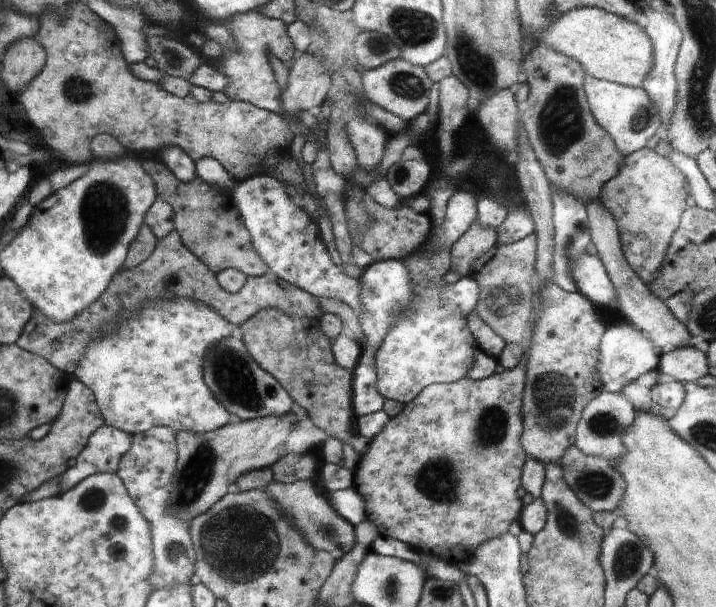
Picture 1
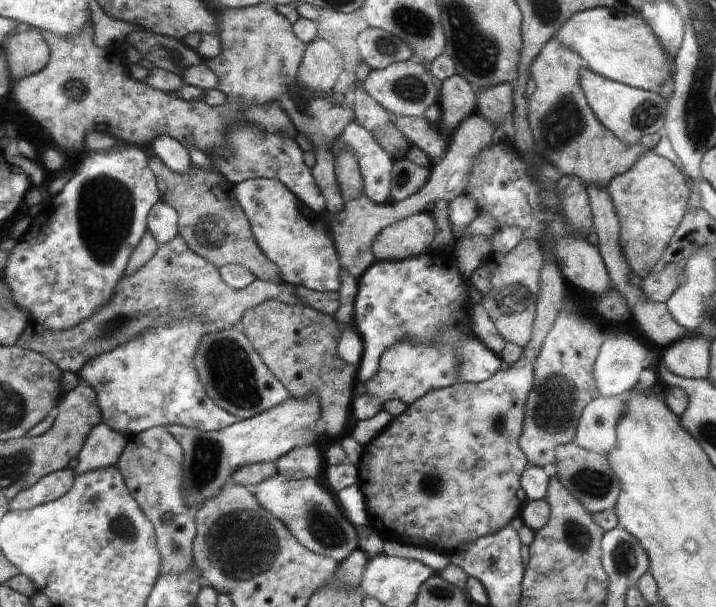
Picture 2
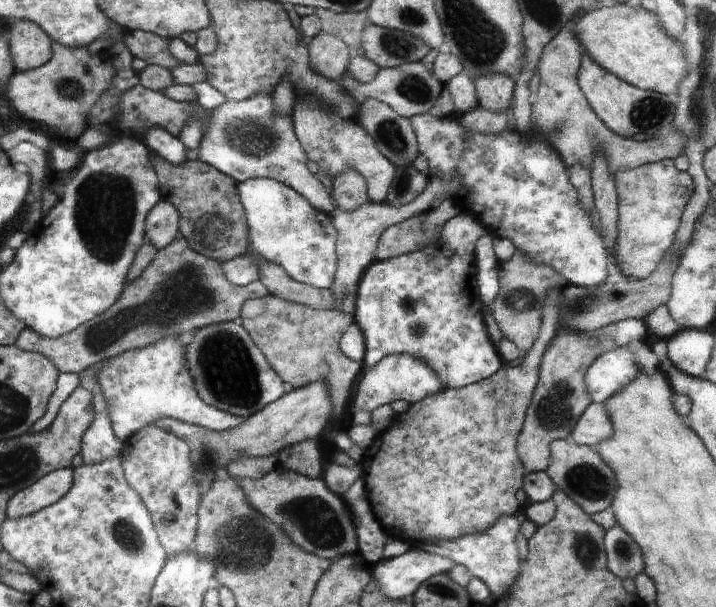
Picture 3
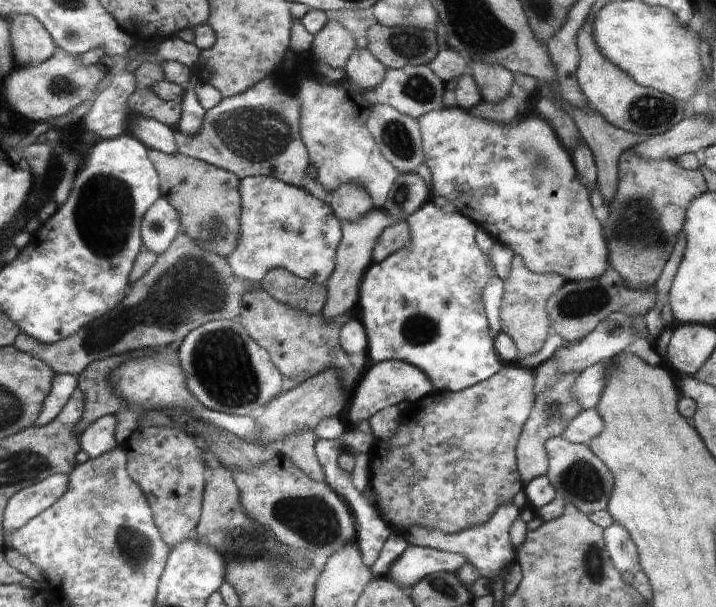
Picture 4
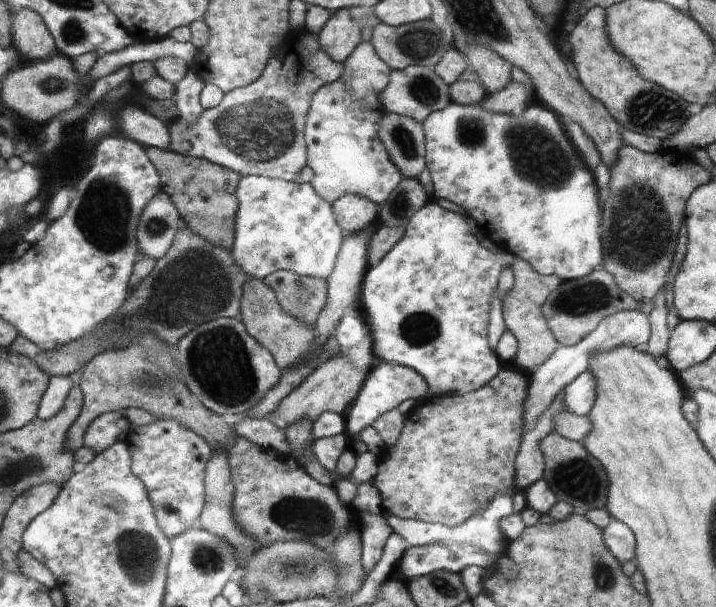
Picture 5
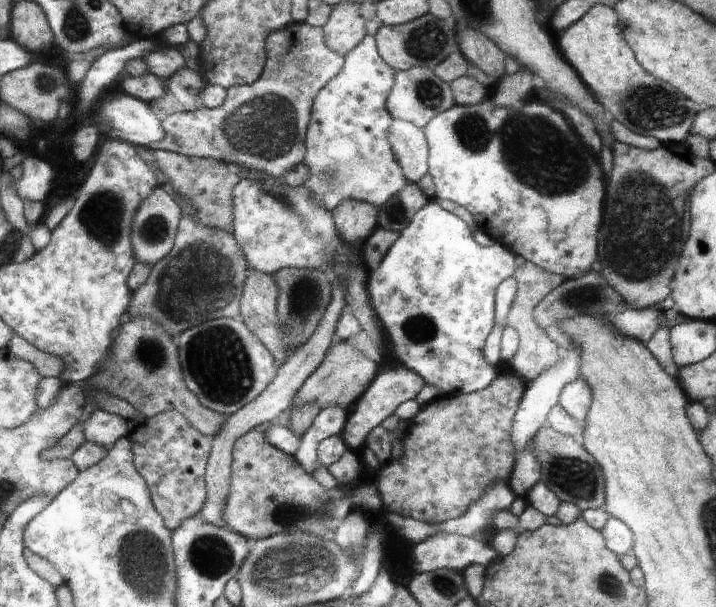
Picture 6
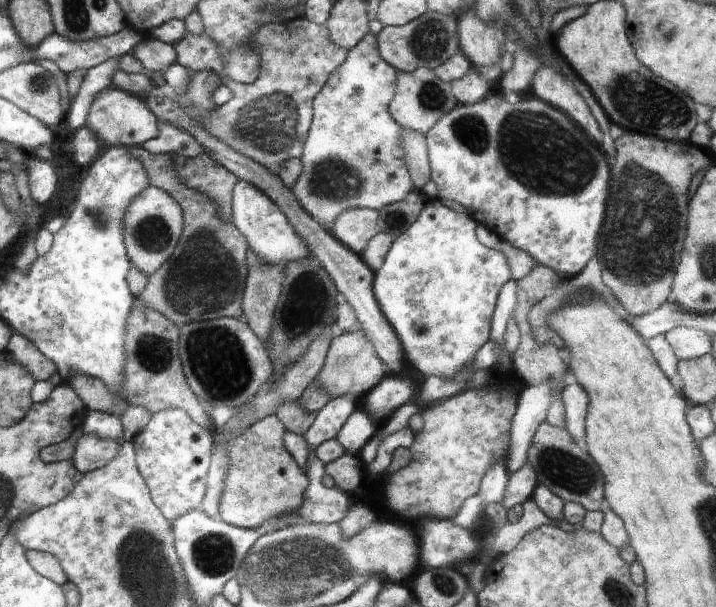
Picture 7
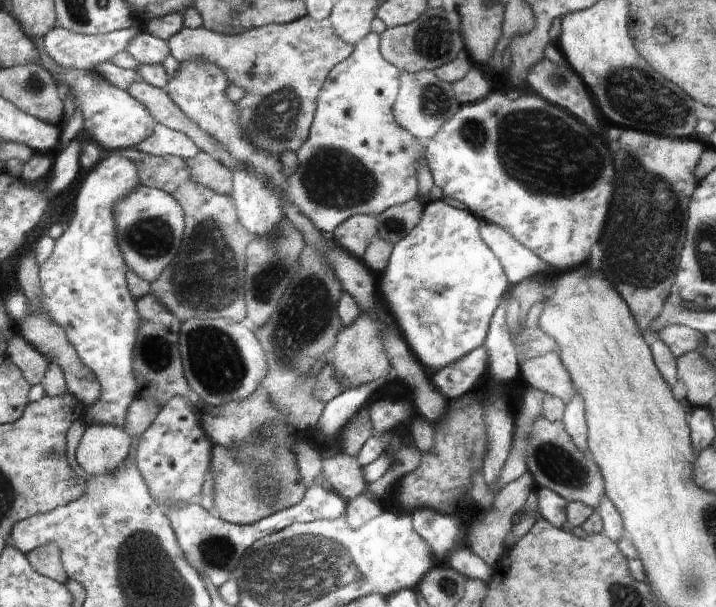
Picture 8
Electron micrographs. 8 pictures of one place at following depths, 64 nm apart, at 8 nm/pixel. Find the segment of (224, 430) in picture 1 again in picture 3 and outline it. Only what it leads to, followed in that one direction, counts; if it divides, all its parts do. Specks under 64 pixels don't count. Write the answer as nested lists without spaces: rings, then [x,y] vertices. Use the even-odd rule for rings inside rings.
[[[320,382],[300,389],[288,390],[287,394],[272,405],[246,418],[239,426],[231,430],[208,431],[206,428],[193,426],[170,418],[162,418],[154,424],[178,435],[190,447],[191,462],[195,466],[195,482],[204,493],[216,482],[216,472],[224,471],[241,455],[246,457],[270,457],[282,450],[298,445],[300,442],[316,441],[324,434],[324,429],[332,421],[331,399],[327,387]]]

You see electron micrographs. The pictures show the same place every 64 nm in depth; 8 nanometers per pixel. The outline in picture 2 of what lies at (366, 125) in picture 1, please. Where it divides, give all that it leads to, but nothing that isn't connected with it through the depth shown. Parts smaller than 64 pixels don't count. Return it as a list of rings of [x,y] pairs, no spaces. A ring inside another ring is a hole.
[[[355,121],[349,122],[335,139],[333,153],[348,147],[355,152],[362,170],[363,188],[368,199],[376,206],[394,202],[391,191],[391,170],[394,162],[372,135]]]

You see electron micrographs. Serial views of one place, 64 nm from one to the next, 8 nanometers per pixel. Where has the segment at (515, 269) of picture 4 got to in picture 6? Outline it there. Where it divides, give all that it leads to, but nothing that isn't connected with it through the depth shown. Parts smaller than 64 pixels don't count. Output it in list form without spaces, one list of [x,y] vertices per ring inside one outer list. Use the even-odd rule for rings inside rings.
[[[524,262],[524,266],[520,270],[518,268],[515,270],[513,278],[518,282],[517,292],[505,320],[506,324],[514,328],[518,334],[519,350],[511,359],[511,364],[519,376],[524,378],[526,382],[530,382],[536,379],[542,371],[551,368],[562,360],[561,355],[558,354],[558,346],[556,346],[555,340],[550,338],[547,332],[539,326],[539,322],[537,322],[534,316],[534,311],[536,306],[552,290],[563,284],[565,279],[558,274],[541,270],[538,266],[534,266],[532,262]]]

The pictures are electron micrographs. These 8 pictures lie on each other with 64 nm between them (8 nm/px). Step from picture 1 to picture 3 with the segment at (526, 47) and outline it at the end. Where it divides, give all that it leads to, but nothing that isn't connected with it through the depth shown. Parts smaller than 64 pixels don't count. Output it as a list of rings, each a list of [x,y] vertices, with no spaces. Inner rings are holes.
[[[579,16],[567,24],[561,33],[556,34],[543,50],[540,62],[532,66],[532,71],[540,74],[540,88],[536,95],[532,95],[531,129],[536,130],[537,136],[555,151],[568,169],[577,165],[591,169],[595,155],[598,155],[599,151],[603,151],[605,155],[610,174],[614,174],[618,168],[635,168],[661,159],[677,158],[683,152],[685,141],[673,127],[659,132],[654,138],[636,142],[615,134],[595,114],[594,108],[587,102],[587,96],[583,94],[578,84],[584,51],[573,27]]]

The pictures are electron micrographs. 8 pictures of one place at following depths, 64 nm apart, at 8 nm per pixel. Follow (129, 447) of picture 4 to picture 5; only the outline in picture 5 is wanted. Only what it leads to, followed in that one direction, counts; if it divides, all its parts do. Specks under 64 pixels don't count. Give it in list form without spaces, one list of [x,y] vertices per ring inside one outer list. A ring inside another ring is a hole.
[[[172,418],[155,419],[149,424],[126,431],[131,468],[147,488],[155,516],[164,534],[171,540],[192,526],[206,508],[206,471],[212,451],[208,444],[188,426]]]

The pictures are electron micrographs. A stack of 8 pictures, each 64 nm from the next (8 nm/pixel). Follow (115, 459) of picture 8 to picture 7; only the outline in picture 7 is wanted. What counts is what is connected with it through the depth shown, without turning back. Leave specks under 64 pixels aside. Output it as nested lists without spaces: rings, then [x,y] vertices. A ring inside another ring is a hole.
[[[81,434],[73,455],[74,466],[88,473],[107,465],[119,453],[119,442],[104,441],[91,435]]]

